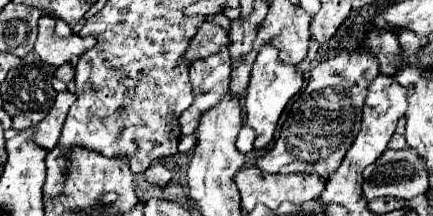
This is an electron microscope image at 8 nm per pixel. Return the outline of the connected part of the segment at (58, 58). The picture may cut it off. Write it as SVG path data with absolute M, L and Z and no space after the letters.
M40 17L38 21L38 39L34 43L34 53L46 61L48 65L60 67L70 61L72 55L82 55L90 47L93 47L96 39L92 36L78 37L73 34L68 39L60 39L54 35L54 19L52 17Z

